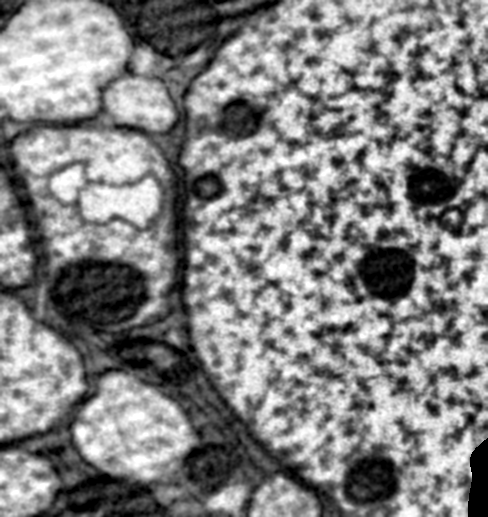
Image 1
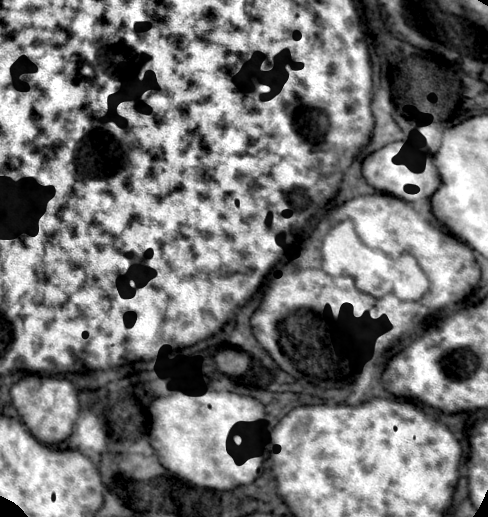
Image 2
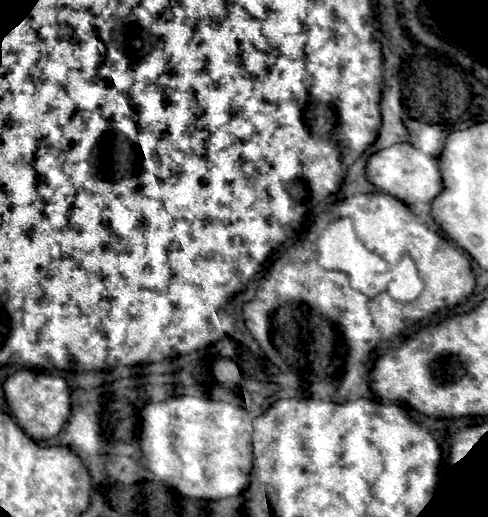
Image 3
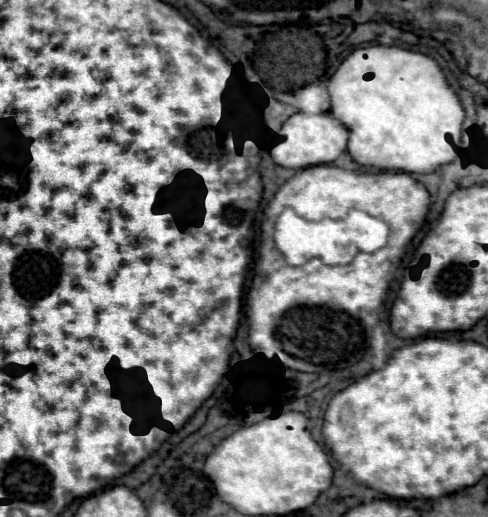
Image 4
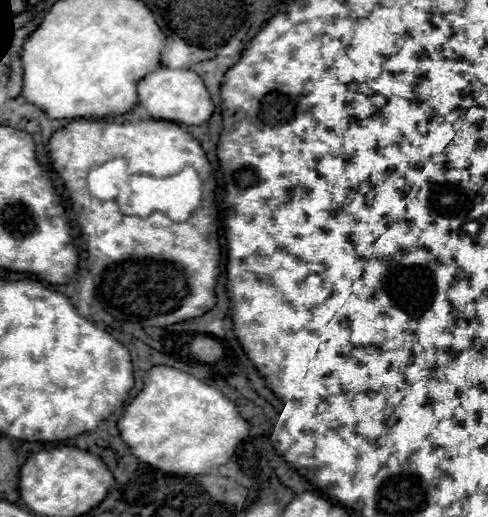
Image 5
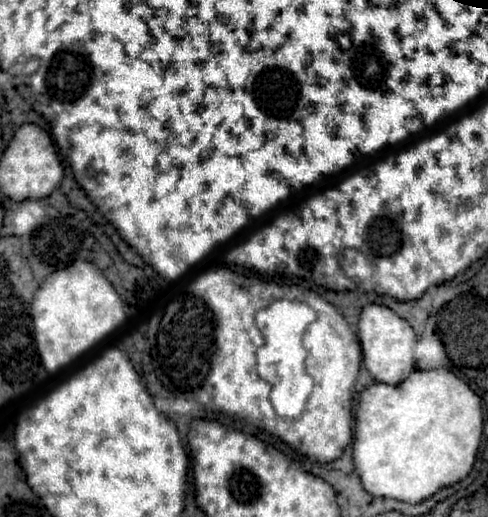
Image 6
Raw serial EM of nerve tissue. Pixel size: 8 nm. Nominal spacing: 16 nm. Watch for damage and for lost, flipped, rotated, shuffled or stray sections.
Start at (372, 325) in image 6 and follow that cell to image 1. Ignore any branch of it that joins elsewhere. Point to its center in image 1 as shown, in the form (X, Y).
(142, 102)

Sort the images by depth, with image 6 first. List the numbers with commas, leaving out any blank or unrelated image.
6, 4, 2, 5, 3, 1

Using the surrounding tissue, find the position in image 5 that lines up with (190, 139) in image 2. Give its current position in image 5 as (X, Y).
(368, 190)

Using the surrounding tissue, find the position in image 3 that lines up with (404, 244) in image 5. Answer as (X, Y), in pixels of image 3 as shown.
(139, 103)

